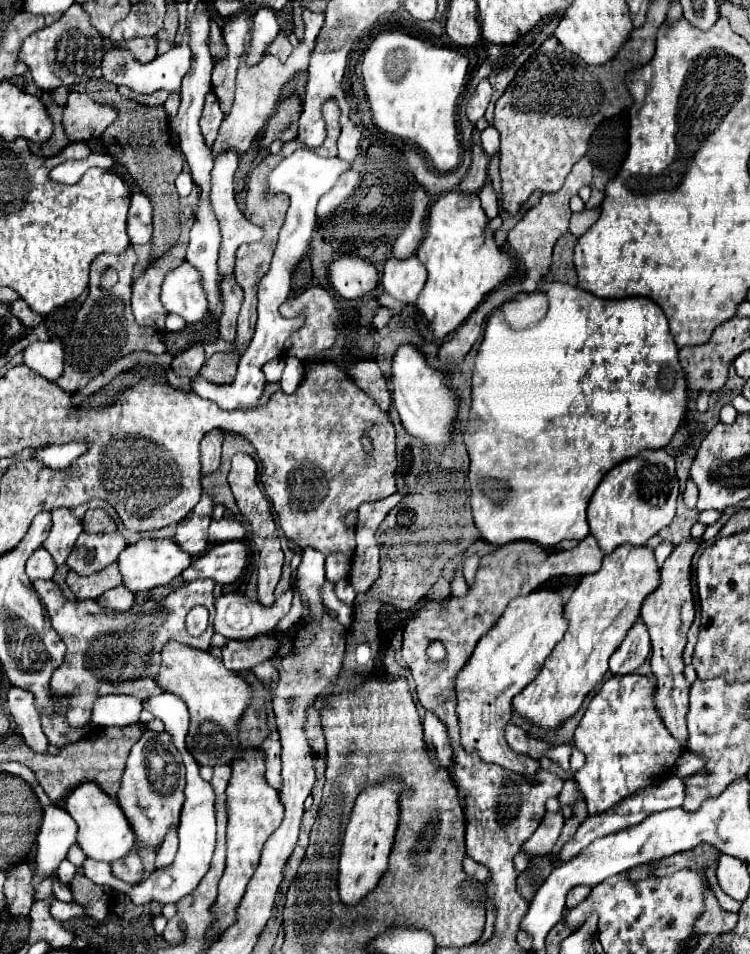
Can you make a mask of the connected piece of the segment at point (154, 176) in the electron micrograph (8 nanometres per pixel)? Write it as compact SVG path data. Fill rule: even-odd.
M126 101L120 105L118 111L118 119L116 123L112 123L104 135L102 135L104 145L110 145L114 149L114 153L118 153L118 161L122 165L126 165L128 173L136 179L136 183L140 185L142 193L150 199L152 207L154 207L154 255L150 261L154 261L156 257L168 253L172 249L172 245L176 245L176 239L180 235L180 201L178 201L178 193L176 193L176 177L182 173L182 165L184 165L184 157L182 153L178 153L172 143L170 143L170 131L168 131L168 117L164 107L148 107L148 105L138 105L134 101Z

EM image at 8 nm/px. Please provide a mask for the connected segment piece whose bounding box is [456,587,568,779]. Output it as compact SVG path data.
M540 587L526 597L512 599L498 623L478 641L472 659L456 677L456 713L460 719L464 749L476 749L480 759L522 773L526 779L532 779L538 769L538 761L528 755L514 753L504 739L504 727L510 723L514 713L514 695L538 675L554 645L566 633L568 621L564 619L562 609L564 601L552 587Z

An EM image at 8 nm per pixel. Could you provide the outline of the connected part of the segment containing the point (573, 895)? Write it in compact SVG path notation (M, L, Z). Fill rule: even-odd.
M578 885L574 887L572 891L568 891L568 897L566 897L566 909L574 909L578 903L582 903L586 897L590 895L590 887L588 885Z

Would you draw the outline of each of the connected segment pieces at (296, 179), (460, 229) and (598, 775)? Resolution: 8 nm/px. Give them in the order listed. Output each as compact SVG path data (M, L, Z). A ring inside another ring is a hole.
M298 149L290 157L282 159L280 165L270 173L270 177L268 177L270 179L270 189L290 195L290 209L288 209L288 219L286 219L286 223L280 231L280 239L278 239L270 269L258 281L258 323L256 323L256 331L254 331L252 343L248 345L246 353L240 357L238 373L236 373L234 381L228 383L228 385L222 385L222 387L214 387L214 383L210 383L202 377L194 377L192 379L192 391L196 395L214 401L222 409L252 409L252 407L258 405L258 399L262 397L262 391L264 391L264 385L266 385L266 379L264 379L264 373L262 373L264 363L272 361L280 353L284 353L286 339L296 329L300 329L305 321L304 315L284 319L278 313L278 307L288 299L288 295L292 291L294 269L300 265L300 261L306 257L306 253L310 249L312 231L316 227L316 203L326 191L330 191L336 185L336 181L340 179L340 175L344 171L348 171L348 167L350 167L350 163L340 159L340 157L320 157L310 149Z
M444 193L428 211L426 237L416 251L416 257L428 271L428 281L416 307L430 321L438 339L456 331L492 289L510 275L516 275L516 263L496 247L494 237L484 231L486 223L488 217L476 193Z
M608 675L590 701L574 733L574 745L586 755L582 769L574 773L588 803L588 817L596 817L628 795L658 781L658 773L670 773L684 747L672 739L654 709L654 683L646 675Z

